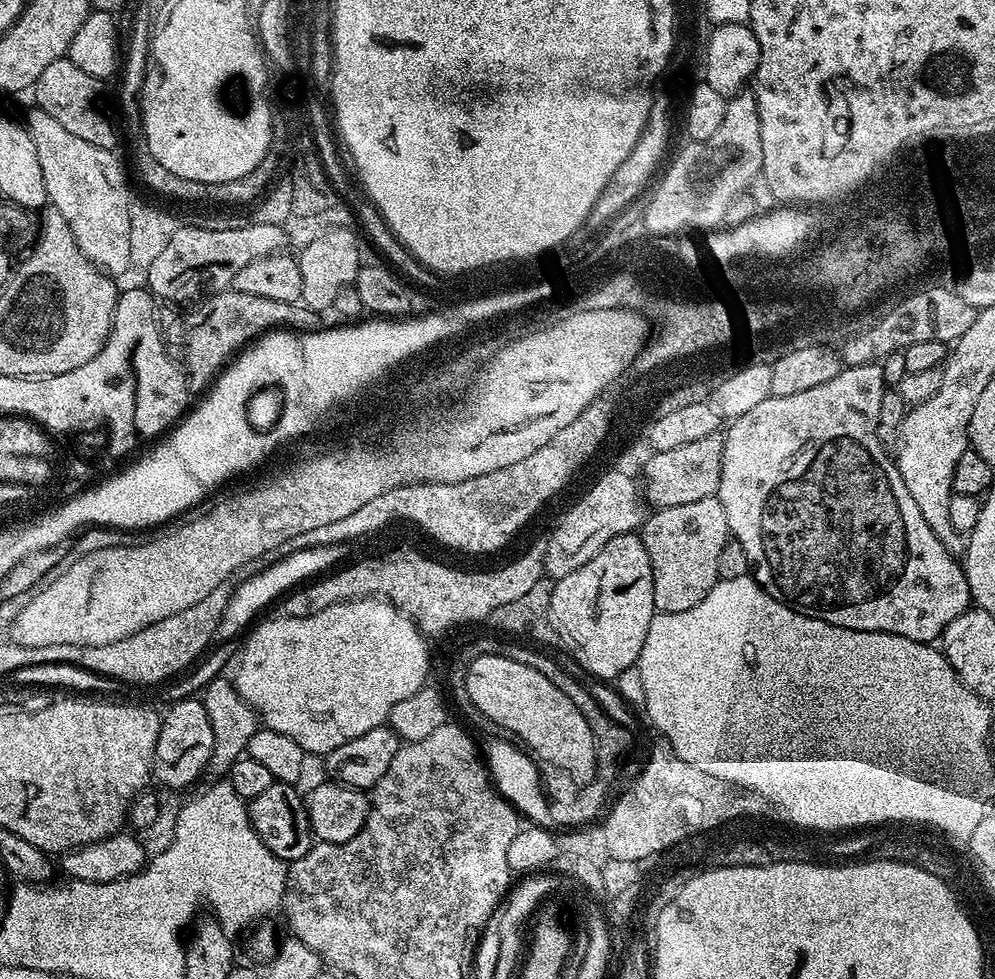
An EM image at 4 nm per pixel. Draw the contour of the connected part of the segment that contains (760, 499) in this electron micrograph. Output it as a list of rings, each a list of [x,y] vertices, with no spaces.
[[[870,363],[841,367],[839,374],[830,378],[830,382],[822,382],[822,386],[813,386],[798,394],[766,397],[747,414],[742,414],[727,425],[728,432],[726,428],[723,433],[722,474],[715,496],[722,502],[722,510],[726,510],[731,539],[737,540],[742,550],[746,550],[751,575],[766,590],[766,594],[790,606],[795,612],[813,616],[822,622],[830,622],[834,626],[842,626],[846,630],[898,634],[914,642],[932,644],[941,639],[954,618],[970,608],[973,599],[961,561],[950,555],[946,546],[938,542],[934,530],[926,526],[926,518],[922,518],[918,502],[910,498],[910,490],[906,490],[906,482],[902,482],[895,459],[890,455],[889,449],[888,452],[884,449],[884,444],[876,433],[880,428],[880,403],[884,400],[884,391],[886,385],[881,365]]]

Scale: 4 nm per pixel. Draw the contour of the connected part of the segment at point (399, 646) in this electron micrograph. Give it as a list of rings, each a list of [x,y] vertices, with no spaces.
[[[361,596],[359,600],[326,606],[326,610],[318,610],[318,614],[306,618],[273,616],[273,620],[260,620],[247,633],[248,641],[243,641],[234,664],[234,683],[240,697],[256,711],[263,727],[294,738],[305,754],[313,752],[320,758],[327,757],[338,746],[362,738],[366,730],[385,727],[390,710],[425,687],[429,641],[420,633],[415,620],[391,600]]]

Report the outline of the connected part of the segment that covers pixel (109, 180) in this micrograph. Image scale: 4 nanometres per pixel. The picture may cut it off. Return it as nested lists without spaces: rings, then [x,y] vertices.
[[[32,106],[26,119],[26,127],[34,142],[34,151],[38,153],[38,166],[42,166],[42,182],[46,186],[48,204],[66,218],[82,254],[101,272],[112,278],[120,278],[124,271],[132,268],[130,260],[130,194],[128,180],[124,177],[124,168],[113,149],[94,146],[83,138],[70,134],[56,119],[50,118],[46,110]]]

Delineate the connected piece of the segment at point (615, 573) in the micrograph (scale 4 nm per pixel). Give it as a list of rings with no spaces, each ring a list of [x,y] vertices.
[[[627,532],[618,538],[610,538],[586,566],[578,566],[574,574],[559,577],[552,585],[552,623],[559,635],[576,647],[576,660],[592,676],[600,680],[615,681],[622,670],[633,667],[642,654],[642,642],[646,642],[646,630],[656,616],[654,606],[654,574],[650,570],[650,554],[636,532]]]

